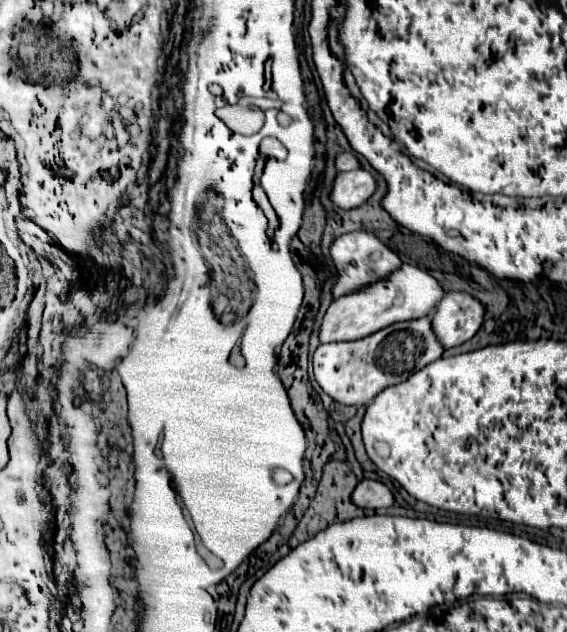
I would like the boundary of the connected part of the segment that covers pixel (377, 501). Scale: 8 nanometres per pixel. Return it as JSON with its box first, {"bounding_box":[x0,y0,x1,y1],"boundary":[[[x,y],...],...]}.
{"bounding_box":[352,479,394,509],"boundary":[[[364,479],[356,485],[352,501],[362,509],[380,509],[380,507],[390,507],[394,503],[394,495],[384,483]]]}

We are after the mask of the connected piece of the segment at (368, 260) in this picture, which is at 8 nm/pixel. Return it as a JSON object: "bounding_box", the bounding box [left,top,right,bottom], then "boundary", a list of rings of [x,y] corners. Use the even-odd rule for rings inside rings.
{"bounding_box":[330,231,402,299],"boundary":[[[352,231],[338,237],[332,243],[330,253],[338,269],[338,283],[332,289],[334,299],[346,295],[348,291],[356,291],[356,287],[364,287],[364,283],[374,283],[374,279],[384,279],[384,275],[392,273],[396,267],[402,265],[400,255],[392,247],[384,245],[372,231]]]}

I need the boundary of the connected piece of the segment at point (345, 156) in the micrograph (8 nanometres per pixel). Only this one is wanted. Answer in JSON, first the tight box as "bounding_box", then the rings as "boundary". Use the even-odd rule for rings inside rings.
{"bounding_box":[336,153,362,171],"boundary":[[[340,153],[336,157],[336,167],[338,171],[354,171],[354,169],[360,169],[362,165],[356,161],[354,153]]]}

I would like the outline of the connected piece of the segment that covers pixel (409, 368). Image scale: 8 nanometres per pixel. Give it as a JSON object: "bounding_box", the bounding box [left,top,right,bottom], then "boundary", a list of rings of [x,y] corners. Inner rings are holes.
{"bounding_box":[314,313,444,405],"boundary":[[[432,313],[412,321],[392,323],[356,341],[324,343],[314,353],[314,377],[338,403],[368,405],[382,389],[406,381],[414,371],[442,357],[444,347],[432,331]]]}

